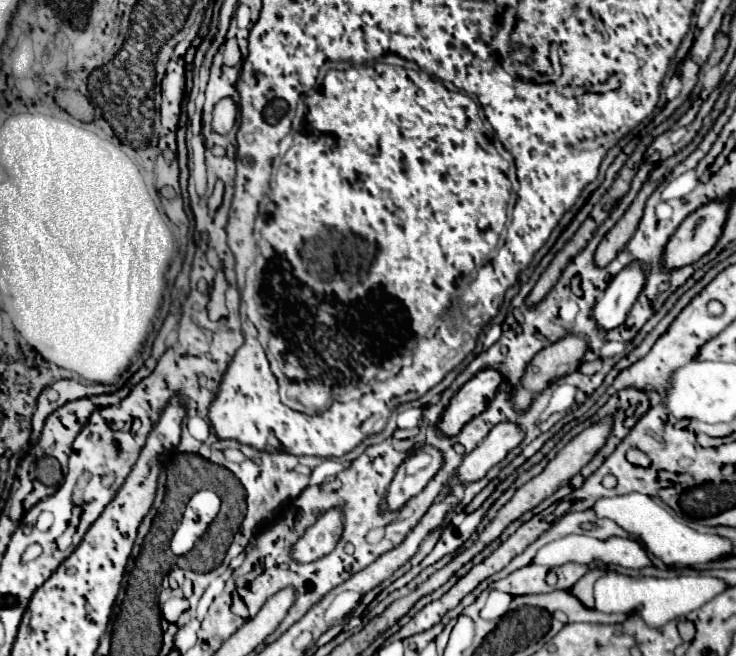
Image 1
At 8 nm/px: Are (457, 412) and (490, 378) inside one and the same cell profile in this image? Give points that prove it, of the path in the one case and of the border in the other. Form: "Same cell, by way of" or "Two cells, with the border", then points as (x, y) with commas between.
Same cell, by way of (473, 392)

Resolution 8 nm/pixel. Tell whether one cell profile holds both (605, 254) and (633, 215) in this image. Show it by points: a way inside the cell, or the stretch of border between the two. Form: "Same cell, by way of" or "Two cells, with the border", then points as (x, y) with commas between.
Same cell, by way of (621, 236)

